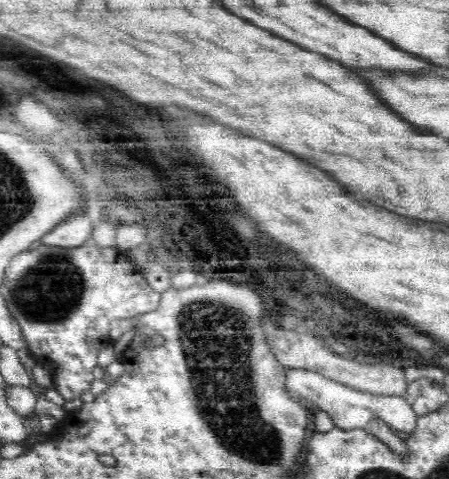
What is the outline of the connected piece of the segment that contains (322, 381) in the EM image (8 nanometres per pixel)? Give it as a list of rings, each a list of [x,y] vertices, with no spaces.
[[[287,369],[287,380],[289,391],[293,393],[294,398],[316,402],[320,409],[325,410],[335,420],[335,426],[344,430],[364,429],[364,426],[372,422],[380,422],[391,430],[410,434],[416,428],[420,417],[404,397],[376,395],[354,390],[304,370]]]

